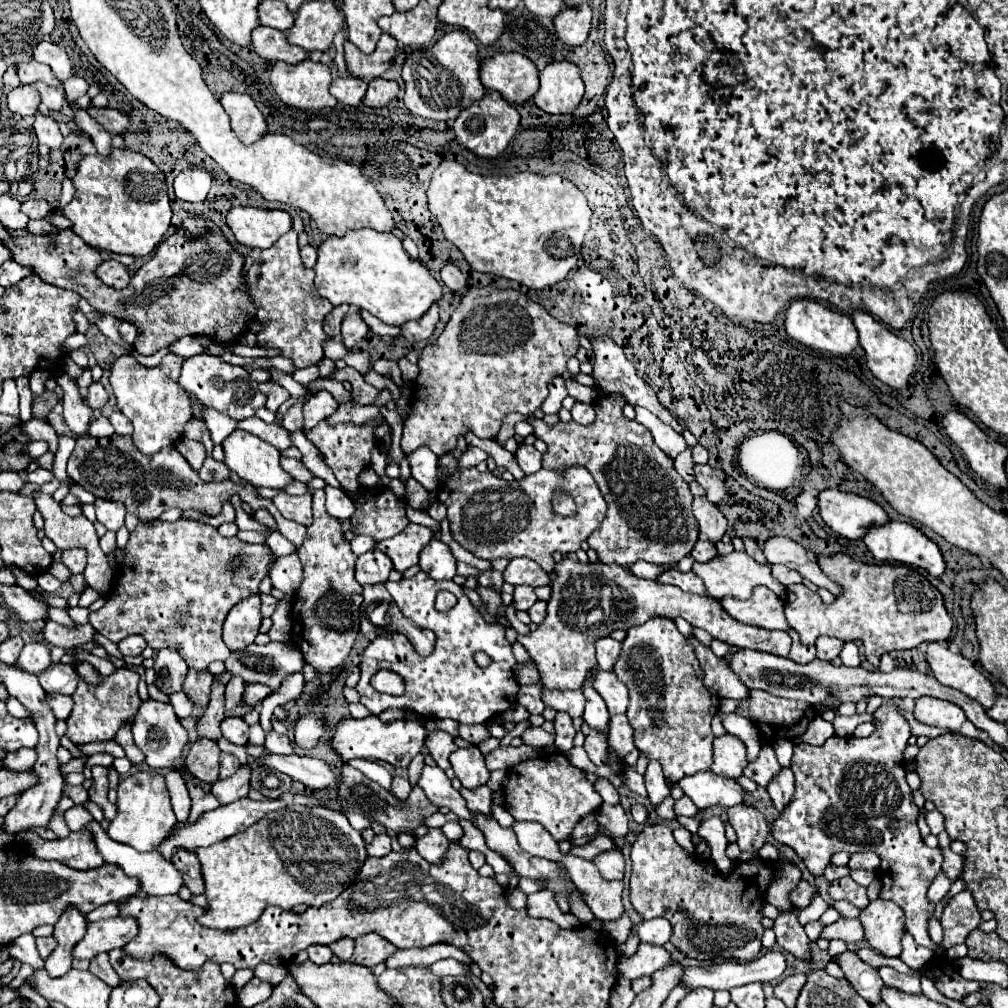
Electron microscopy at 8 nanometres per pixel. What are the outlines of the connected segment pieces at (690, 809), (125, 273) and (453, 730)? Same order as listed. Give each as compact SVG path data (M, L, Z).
M683 796L679 800L675 800L675 814L677 816L695 816L699 810L695 808L693 800L689 796Z
M105 260L103 264L99 264L97 270L95 270L95 276L97 276L103 284L113 286L113 288L125 288L125 286L129 284L129 278L131 278L127 266L119 264L119 262L115 262L115 260Z
M442 719L442 720L427 720L424 723L424 727L427 731L427 734L431 732L431 730L443 730L448 732L453 736L458 736L458 725L459 723L455 720L451 719Z

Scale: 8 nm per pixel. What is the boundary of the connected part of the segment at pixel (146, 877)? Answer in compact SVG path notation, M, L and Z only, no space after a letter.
M91 820L87 826L85 826L87 832L91 832L91 838L95 840L95 846L99 850L99 854L103 856L103 860L107 864L115 864L119 868L123 868L123 872L131 878L137 878L139 880L139 890L147 892L147 894L153 894L153 896L167 896L167 894L177 894L179 888L183 886L183 878L181 874L175 870L175 866L165 860L157 850L153 852L145 852L145 854L139 854L135 848L127 846L127 844L119 844L119 842L113 842L107 832L101 828L101 824L97 820Z

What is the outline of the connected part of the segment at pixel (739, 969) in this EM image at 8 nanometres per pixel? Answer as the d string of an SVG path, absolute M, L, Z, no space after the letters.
M771 950L751 962L723 962L709 966L685 966L681 984L691 992L699 986L711 990L731 990L749 982L769 982L785 972L785 956Z

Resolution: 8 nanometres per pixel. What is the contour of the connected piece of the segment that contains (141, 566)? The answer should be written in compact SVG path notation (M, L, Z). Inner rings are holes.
M179 518L177 522L163 522L155 526L139 522L139 526L131 532L125 550L125 568L119 572L105 606L91 612L89 624L111 642L119 642L129 634L141 634L153 650L171 648L179 652L193 670L209 672L209 664L213 660L225 660L231 650L221 640L223 620L227 618L227 612L239 604L239 600L259 592L259 582L265 578L271 560L269 548L261 544L245 544L235 536L223 538L213 526ZM237 554L243 556L243 566L237 572L227 572L229 560Z

